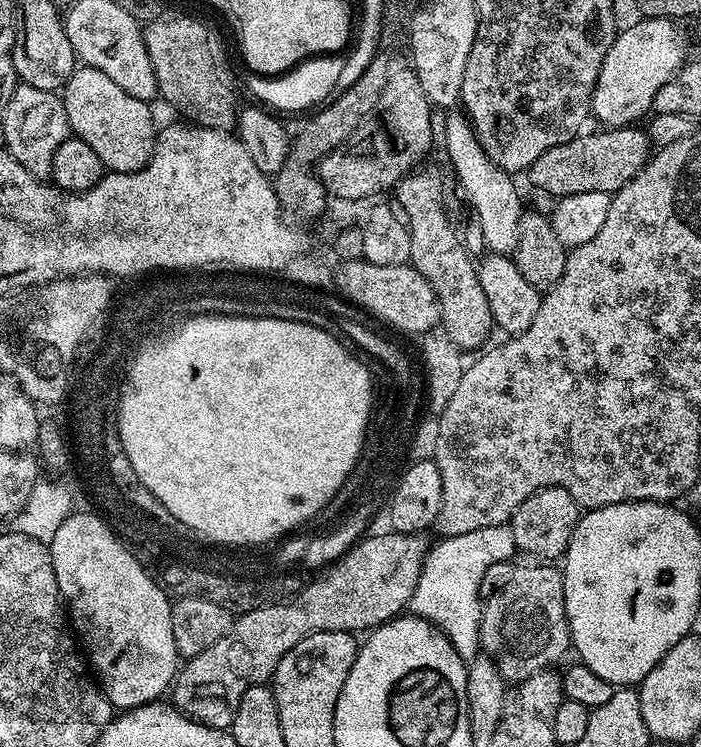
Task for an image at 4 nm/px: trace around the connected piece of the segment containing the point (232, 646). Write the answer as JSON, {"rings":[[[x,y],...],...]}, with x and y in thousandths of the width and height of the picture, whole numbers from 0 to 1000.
{"rings":[[[549,710],[538,718],[528,716],[508,724],[461,767],[464,771],[452,782],[439,782],[434,788],[427,788],[417,803],[338,823],[321,851],[311,854],[305,865],[288,870],[288,876],[272,880],[264,888],[268,890],[255,896],[243,922],[244,941],[285,969],[301,975],[330,976],[334,956],[340,956],[340,940],[345,940],[345,929],[351,929],[351,924],[357,924],[357,918],[364,916],[382,916],[394,900],[397,886],[402,886],[402,881],[414,870],[419,870],[419,865],[425,865],[431,854],[442,854],[442,849],[455,846],[519,849],[572,823],[586,807],[591,784],[596,784],[599,764],[611,744],[612,724],[605,724],[603,716],[586,712]]]}

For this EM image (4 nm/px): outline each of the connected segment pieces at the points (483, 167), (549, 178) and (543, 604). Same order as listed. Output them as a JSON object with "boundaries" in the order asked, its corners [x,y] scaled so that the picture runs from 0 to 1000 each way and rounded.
{"boundaries":[[[[639,153],[635,155],[639,155],[633,161],[633,195],[639,201],[639,214],[642,218],[646,220],[648,224],[650,224],[650,236],[653,240],[656,240],[656,252],[659,256],[662,256],[662,262],[665,266],[669,268],[670,272],[673,272],[673,278],[676,282],[676,293],[682,297],[688,297],[688,319],[690,320],[690,331],[695,333],[698,339],[710,341],[710,343],[722,343],[730,339],[735,339],[736,331],[739,329],[739,313],[742,312],[742,290],[745,288],[745,277],[742,278],[742,257],[739,253],[736,253],[736,246],[729,234],[726,232],[720,230],[718,225],[713,225],[706,220],[699,210],[693,206],[693,201],[688,201],[688,195],[682,190],[682,185],[679,183],[679,175],[673,173],[673,166],[668,161],[666,154],[655,153],[656,155],[642,155],[648,153]]],[[[892,169],[889,171],[863,170],[862,177],[845,177],[819,183],[813,190],[802,190],[802,195],[785,195],[779,206],[762,212],[762,217],[750,226],[750,237],[770,257],[783,257],[787,265],[812,262],[813,260],[847,260],[849,257],[879,257],[893,244],[899,244],[924,221],[933,203],[930,186],[923,175],[913,169]]],[[[720,752],[699,758],[685,786],[685,866],[700,878],[725,913],[740,913],[756,908],[756,902],[783,898],[813,873],[816,861],[816,845],[810,842],[810,805],[805,802],[803,764],[782,752],[748,754],[753,755]]]]}

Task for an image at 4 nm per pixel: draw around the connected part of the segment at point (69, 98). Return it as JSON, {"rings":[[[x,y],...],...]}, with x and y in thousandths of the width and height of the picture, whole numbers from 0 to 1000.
{"rings":[[[110,90],[88,119],[88,133],[97,170],[107,186],[123,190],[146,212],[154,230],[195,230],[214,217],[225,175],[225,166],[217,162],[217,150],[211,146],[215,143],[204,134],[185,131],[146,94]]]}

